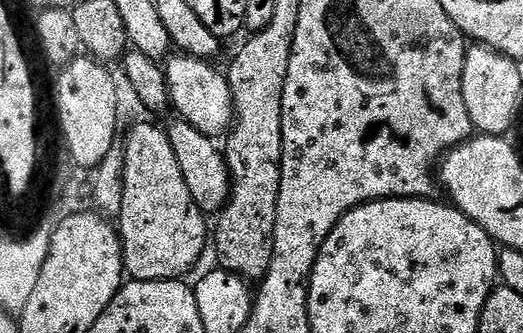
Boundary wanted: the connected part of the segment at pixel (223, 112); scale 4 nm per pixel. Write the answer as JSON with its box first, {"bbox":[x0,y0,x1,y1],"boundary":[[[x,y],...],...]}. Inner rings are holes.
{"bbox":[166,53,234,137],"boundary":[[[176,53],[167,60],[166,74],[172,92],[171,106],[176,107],[175,113],[209,137],[223,136],[234,122],[232,94],[228,84],[228,76],[223,70],[215,71],[211,62],[193,59],[183,53]]]}

